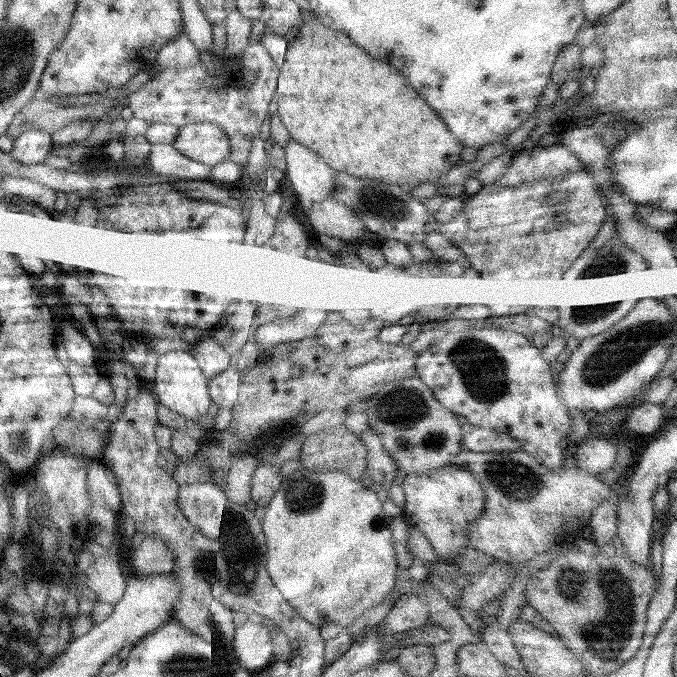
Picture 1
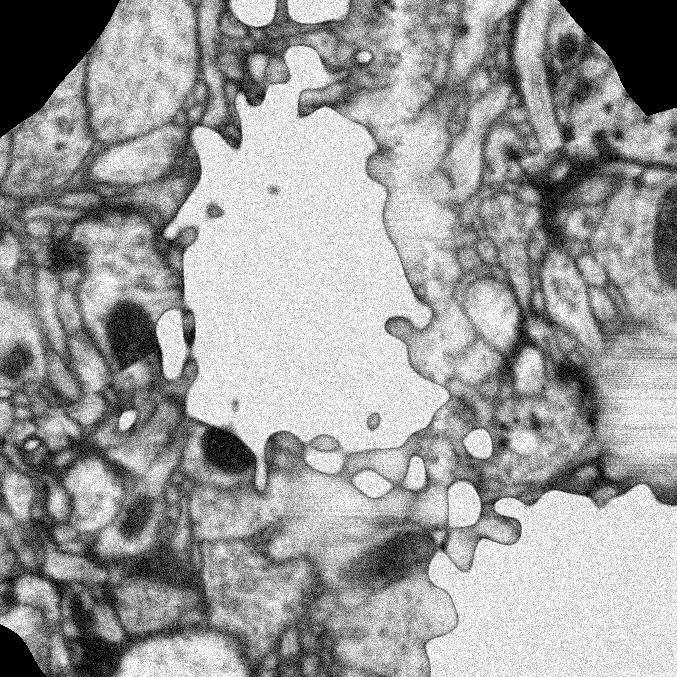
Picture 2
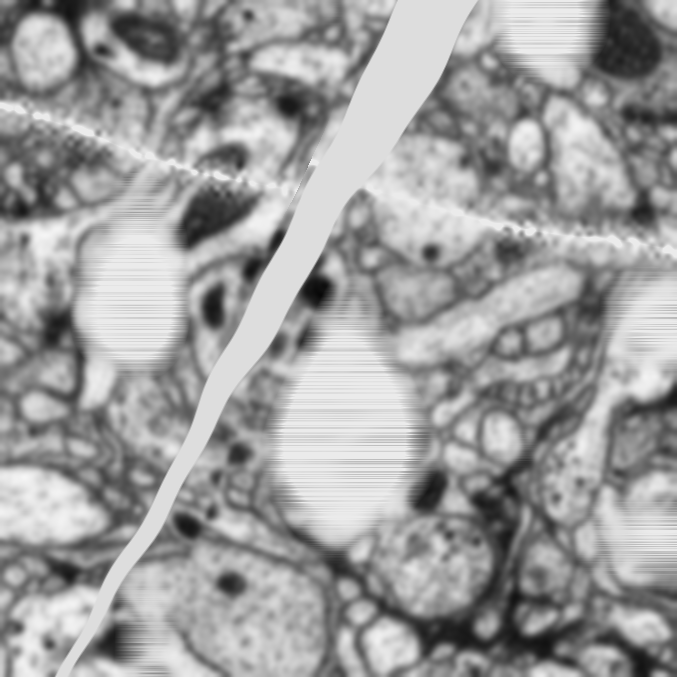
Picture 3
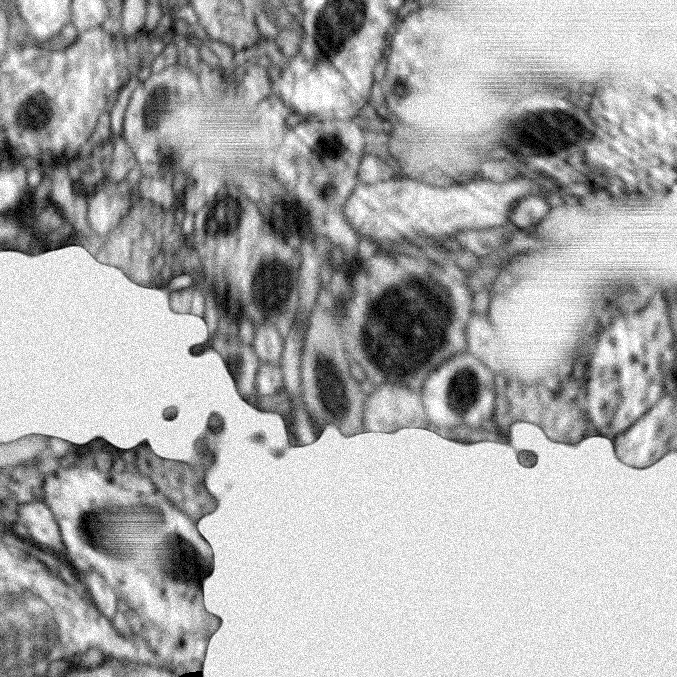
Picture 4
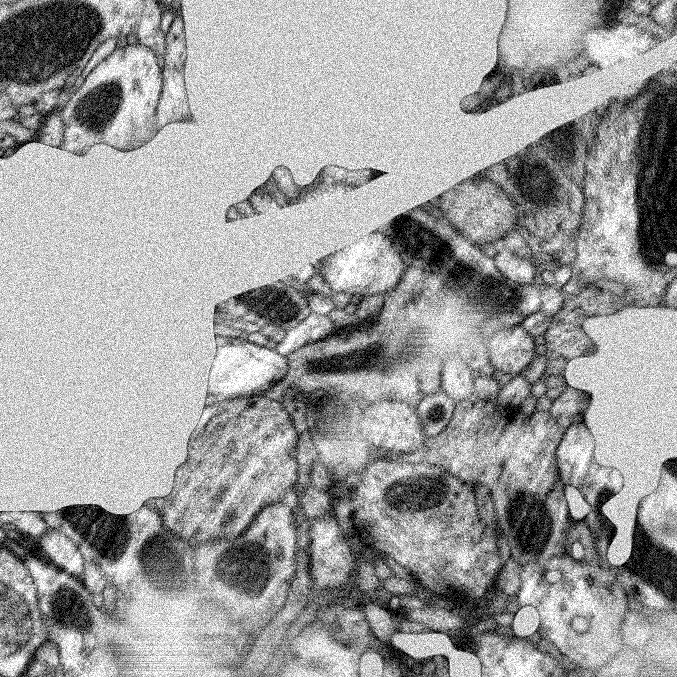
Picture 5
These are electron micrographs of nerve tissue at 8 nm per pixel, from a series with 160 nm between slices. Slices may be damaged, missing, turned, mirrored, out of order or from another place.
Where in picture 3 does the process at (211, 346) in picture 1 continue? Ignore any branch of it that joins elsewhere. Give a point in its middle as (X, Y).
(464, 462)

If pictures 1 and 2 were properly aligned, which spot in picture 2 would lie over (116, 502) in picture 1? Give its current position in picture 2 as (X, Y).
(517, 183)

